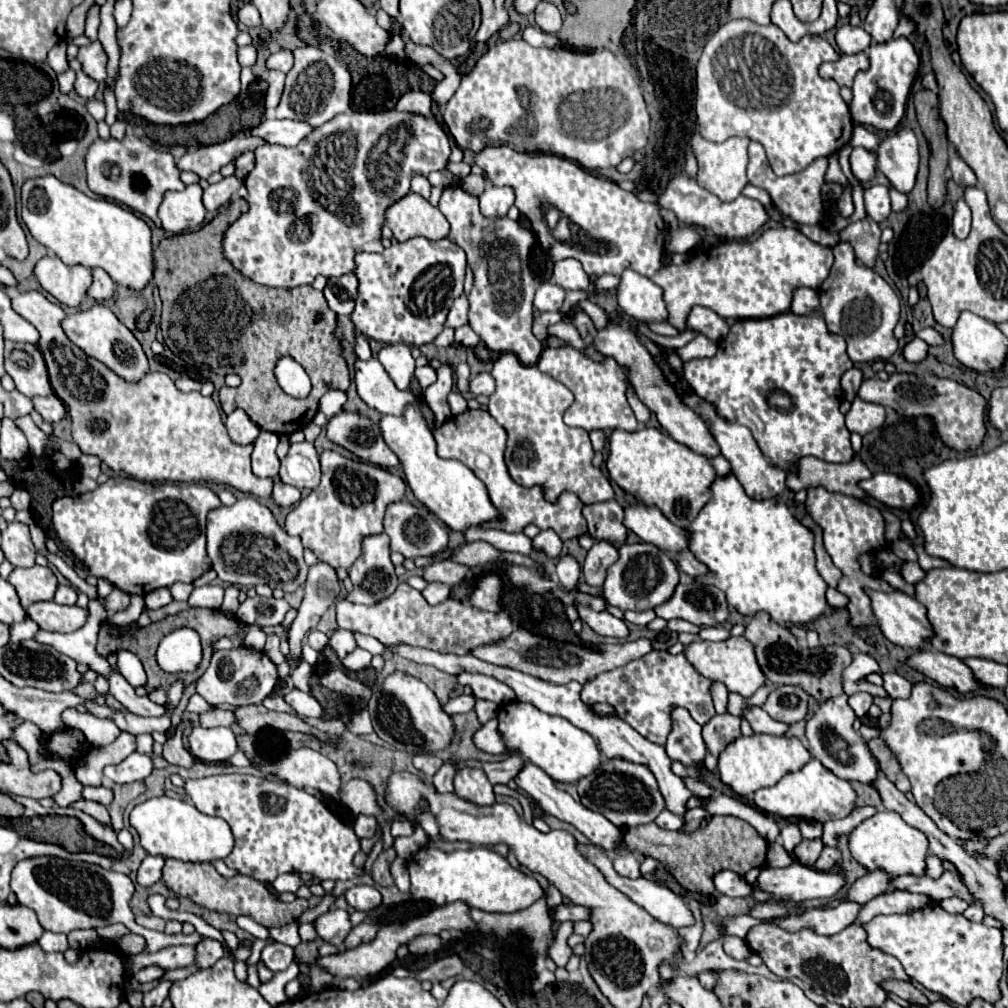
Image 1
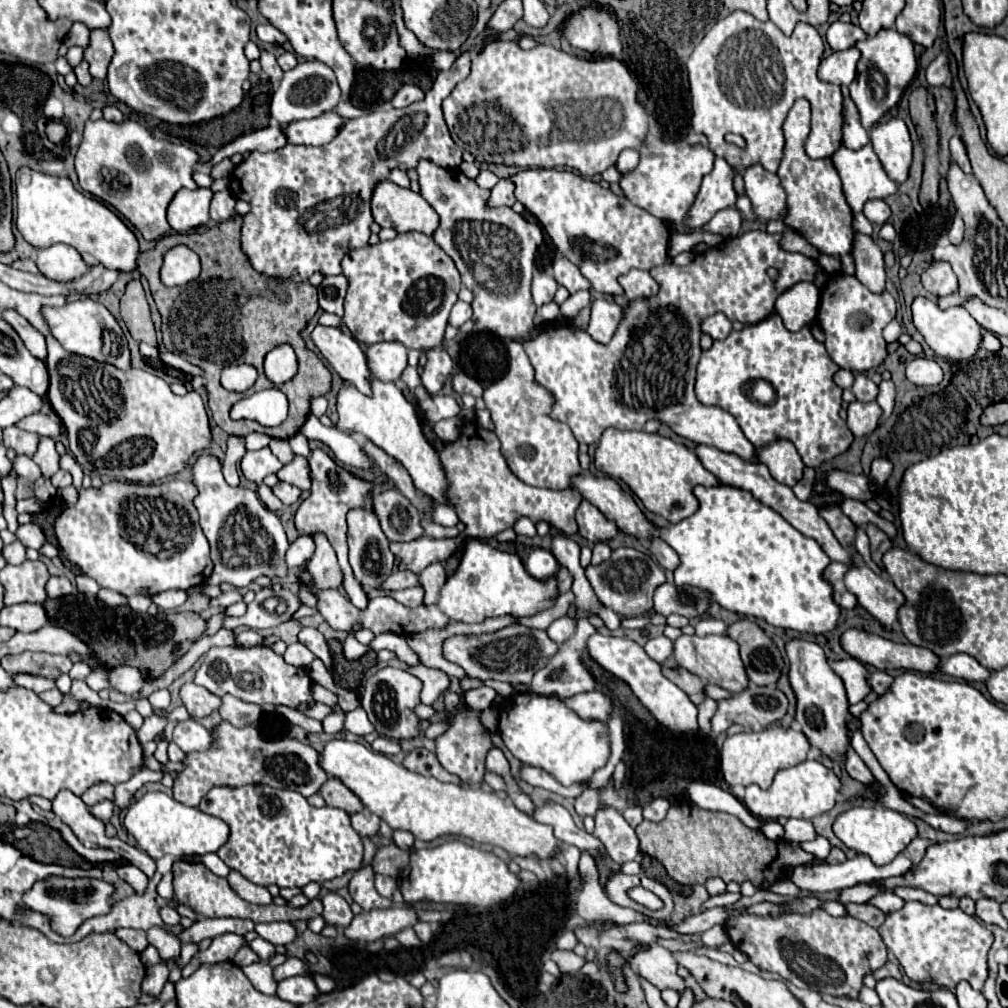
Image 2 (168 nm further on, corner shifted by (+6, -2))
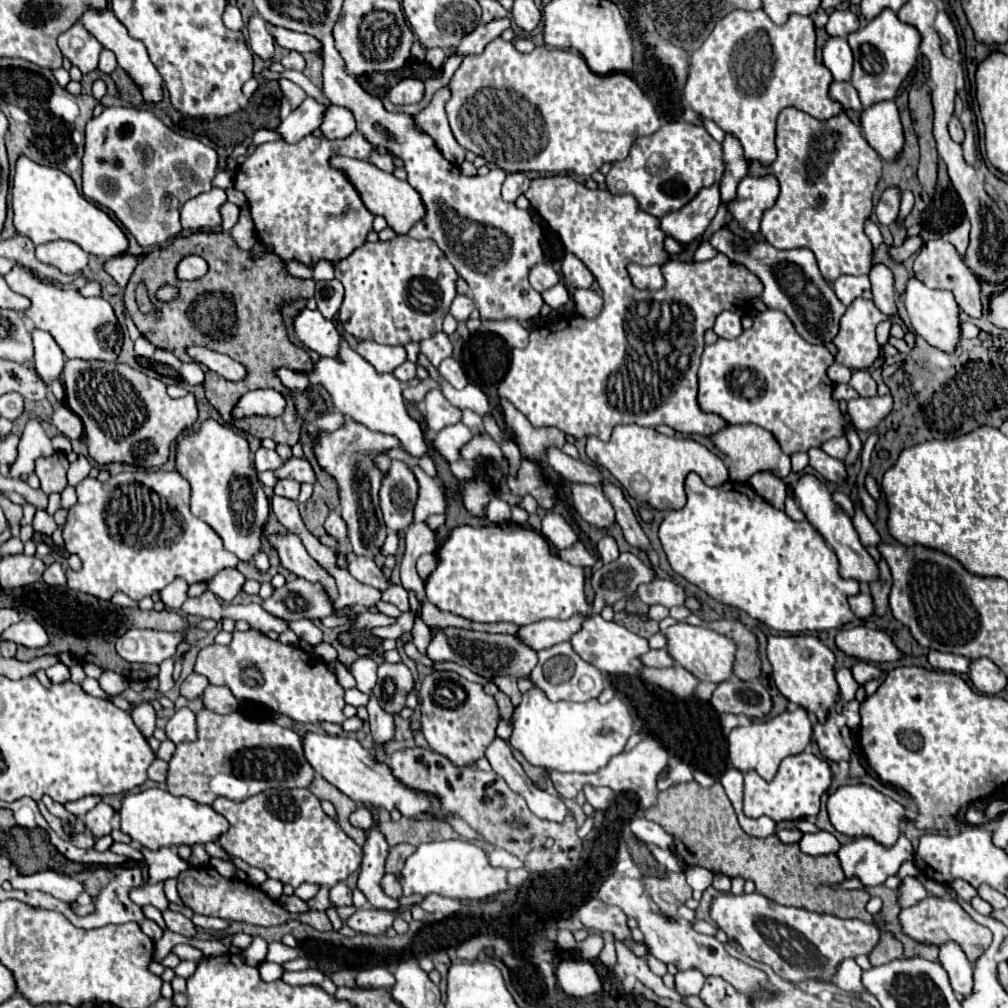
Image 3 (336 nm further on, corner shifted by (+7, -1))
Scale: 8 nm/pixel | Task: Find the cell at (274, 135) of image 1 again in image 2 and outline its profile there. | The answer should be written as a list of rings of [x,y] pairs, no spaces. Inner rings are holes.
[[[326,113],[306,121],[292,121],[282,133],[292,145],[318,145],[328,143],[338,133],[342,121],[344,119],[338,113]]]

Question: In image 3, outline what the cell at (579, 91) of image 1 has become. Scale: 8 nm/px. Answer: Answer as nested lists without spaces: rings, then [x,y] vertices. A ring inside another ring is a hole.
[[[495,38],[493,42],[487,44],[485,52],[479,56],[469,56],[461,62],[461,66],[457,68],[457,72],[453,74],[451,82],[447,84],[451,98],[447,100],[447,116],[449,116],[449,126],[451,132],[455,136],[455,140],[465,148],[465,150],[473,150],[477,156],[485,156],[487,162],[497,164],[501,170],[505,172],[549,172],[549,174],[561,174],[561,172],[573,172],[579,176],[591,176],[593,172],[597,172],[601,168],[601,164],[605,162],[615,162],[621,158],[627,158],[631,144],[641,138],[641,136],[649,136],[653,134],[661,122],[659,116],[655,112],[653,102],[643,94],[643,90],[627,76],[627,74],[609,74],[609,76],[597,76],[589,70],[589,66],[585,64],[585,60],[575,54],[575,52],[567,52],[567,50],[559,50],[559,48],[535,48],[531,54],[521,54],[517,52],[517,48],[511,42],[505,42],[501,38]]]

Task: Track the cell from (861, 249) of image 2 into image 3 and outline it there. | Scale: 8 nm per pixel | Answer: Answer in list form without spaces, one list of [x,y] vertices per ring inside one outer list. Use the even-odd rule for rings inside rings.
[[[877,264],[869,270],[871,278],[871,290],[873,290],[873,302],[885,316],[897,316],[897,304],[895,304],[895,290],[893,290],[893,274],[887,266]]]

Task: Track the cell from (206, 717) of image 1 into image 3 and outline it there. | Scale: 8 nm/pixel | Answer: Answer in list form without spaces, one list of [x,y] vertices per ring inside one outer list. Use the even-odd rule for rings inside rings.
[[[193,672],[193,674],[189,674],[189,676],[185,678],[185,682],[181,684],[181,696],[185,696],[187,700],[199,698],[199,696],[203,694],[203,690],[205,690],[207,684],[209,684],[209,680],[207,680],[205,676]]]

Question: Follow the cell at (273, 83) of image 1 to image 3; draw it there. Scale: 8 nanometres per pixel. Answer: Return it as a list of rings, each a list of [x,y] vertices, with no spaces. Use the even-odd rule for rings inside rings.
[[[253,12],[253,16],[247,22],[247,30],[249,30],[249,48],[263,60],[271,60],[275,38],[269,32],[269,24],[257,12]]]

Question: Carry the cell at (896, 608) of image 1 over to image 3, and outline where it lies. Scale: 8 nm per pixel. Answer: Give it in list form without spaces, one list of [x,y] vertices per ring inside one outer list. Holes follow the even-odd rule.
[[[803,474],[797,484],[793,486],[793,496],[797,500],[797,506],[803,510],[803,514],[807,516],[809,524],[825,538],[825,542],[829,542],[829,546],[835,550],[837,558],[839,558],[839,574],[843,578],[855,578],[859,582],[873,582],[879,578],[879,568],[875,564],[875,560],[869,556],[869,552],[863,548],[863,544],[859,542],[857,530],[853,528],[851,518],[843,512],[843,508],[839,504],[833,502],[831,492],[827,490],[827,486],[823,482],[819,482],[813,474]]]

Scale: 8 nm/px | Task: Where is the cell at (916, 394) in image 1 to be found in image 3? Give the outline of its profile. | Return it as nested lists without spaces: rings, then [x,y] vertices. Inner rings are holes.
[[[855,370],[849,384],[859,392],[859,396],[875,396],[877,394],[877,384],[867,370]]]

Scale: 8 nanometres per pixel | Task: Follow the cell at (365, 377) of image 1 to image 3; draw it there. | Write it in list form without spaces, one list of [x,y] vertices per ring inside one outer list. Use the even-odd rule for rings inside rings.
[[[303,308],[293,318],[293,330],[309,350],[317,352],[319,356],[337,358],[337,342],[341,340],[341,334],[331,320],[321,316],[319,310]]]

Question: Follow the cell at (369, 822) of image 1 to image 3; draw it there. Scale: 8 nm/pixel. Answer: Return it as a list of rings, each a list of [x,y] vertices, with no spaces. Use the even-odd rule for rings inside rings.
[[[357,806],[357,810],[355,810],[355,812],[351,812],[349,822],[351,822],[355,828],[369,830],[369,826],[373,824],[373,816],[371,816],[371,814],[369,814],[369,810],[365,810],[363,806]]]

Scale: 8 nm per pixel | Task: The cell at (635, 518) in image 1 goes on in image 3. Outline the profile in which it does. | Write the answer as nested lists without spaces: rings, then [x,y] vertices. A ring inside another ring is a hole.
[[[555,446],[545,450],[545,460],[557,474],[561,474],[569,482],[589,482],[593,486],[601,486],[601,482],[603,482],[597,466],[583,464],[581,460],[567,456],[563,450],[559,450]]]

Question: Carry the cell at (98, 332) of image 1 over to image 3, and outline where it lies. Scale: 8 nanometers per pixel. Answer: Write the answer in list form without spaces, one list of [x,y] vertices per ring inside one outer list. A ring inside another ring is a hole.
[[[15,264],[5,276],[5,280],[13,292],[19,292],[31,300],[31,306],[25,310],[25,316],[33,322],[37,330],[49,332],[55,338],[55,342],[61,346],[67,358],[105,360],[105,362],[117,360],[123,344],[123,332],[107,300],[85,298],[77,290],[63,290],[53,286],[53,282],[41,282],[39,278],[35,278],[35,272],[31,272],[27,266],[21,266],[21,264]],[[107,324],[109,328],[113,328],[113,334],[99,336],[101,326],[107,326]]]

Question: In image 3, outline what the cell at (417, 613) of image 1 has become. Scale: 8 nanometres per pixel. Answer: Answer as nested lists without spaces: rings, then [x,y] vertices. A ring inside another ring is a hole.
[[[269,534],[267,542],[279,554],[283,568],[293,572],[295,576],[309,578],[311,582],[325,582],[325,586],[329,586],[329,594],[333,594],[333,600],[337,598],[337,586],[333,582],[333,576],[317,566],[313,558],[309,558],[305,546],[301,546],[301,540],[295,534]]]

